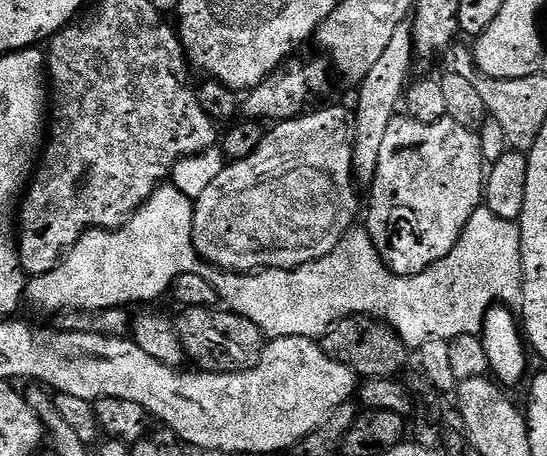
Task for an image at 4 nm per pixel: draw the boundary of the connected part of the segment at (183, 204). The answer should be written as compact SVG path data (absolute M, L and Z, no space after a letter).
M221 148L205 149L202 153L197 153L191 157L180 159L176 163L172 174L172 181L178 184L178 189L171 183L163 183L158 186L156 192L144 202L135 213L132 214L129 221L122 226L121 229L91 229L89 233L83 233L82 238L74 244L73 249L65 254L64 260L59 263L52 271L48 271L39 277L29 278L26 286L25 296L28 301L31 301L38 309L58 309L57 311L93 311L95 309L121 309L129 306L129 301L154 301L157 297L162 297L171 292L174 281L182 273L195 273L203 276L215 288L218 293L219 302L229 312L235 313L237 317L243 321L253 323L255 330L267 333L267 338L273 339L276 337L308 337L311 339L321 338L323 333L326 333L337 321L343 321L346 317L357 317L365 315L368 317L376 317L379 321L385 321L387 325L392 326L398 332L398 337L414 351L422 348L422 345L428 343L429 340L444 340L451 342L456 340L460 335L478 335L482 332L482 324L484 317L488 315L488 311L493 305L499 303L514 307L522 300L522 230L518 221L505 221L500 219L490 209L480 207L470 216L470 222L466 224L466 229L462 232L462 237L456 243L456 247L445 257L439 261L435 261L433 265L429 265L427 269L415 275L415 277L397 277L390 268L382 262L382 256L376 251L374 241L370 237L369 232L365 228L355 227L349 233L342 234L340 243L331 253L324 255L320 259L316 259L307 265L301 265L295 269L264 269L253 275L248 273L231 273L223 271L205 261L198 254L198 249L194 245L194 201L201 193L208 191L208 183L212 183L212 179L216 179L216 175L220 175L220 171L226 169L228 162L226 156L222 154Z

